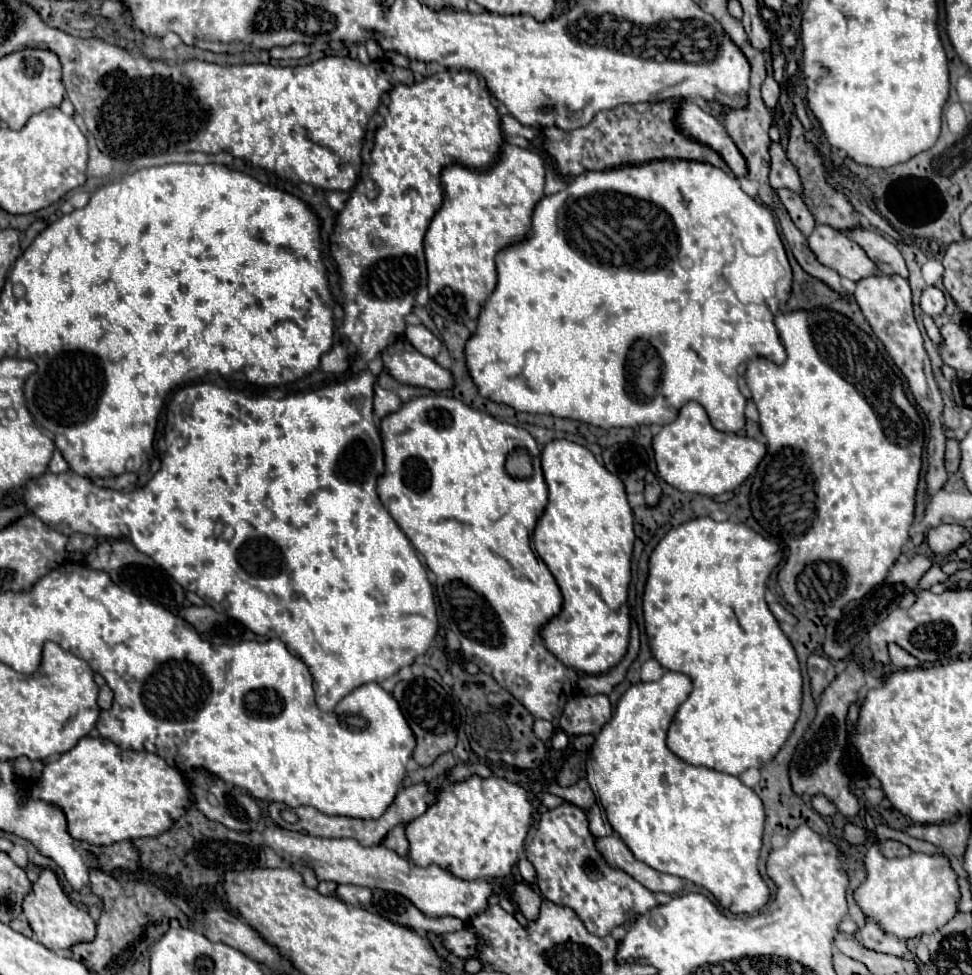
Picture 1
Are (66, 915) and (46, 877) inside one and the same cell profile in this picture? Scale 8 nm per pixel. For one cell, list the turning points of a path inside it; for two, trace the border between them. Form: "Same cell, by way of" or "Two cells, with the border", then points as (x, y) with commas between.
Same cell, by way of (56, 898)

